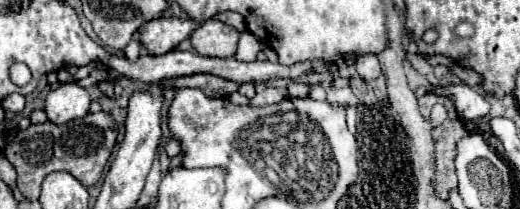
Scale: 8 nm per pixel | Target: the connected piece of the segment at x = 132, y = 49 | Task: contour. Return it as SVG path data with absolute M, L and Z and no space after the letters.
M134 33L134 39L126 45L126 49L124 49L124 55L126 55L126 59L130 59L130 61L138 61L138 57L140 57L140 49L142 49L142 45L138 43L138 33Z

